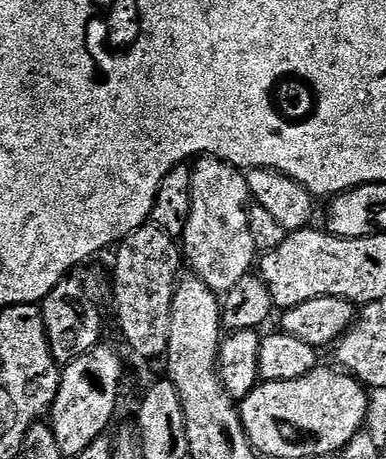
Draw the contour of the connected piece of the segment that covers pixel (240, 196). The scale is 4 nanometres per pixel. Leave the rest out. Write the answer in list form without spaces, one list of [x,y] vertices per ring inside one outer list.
[[[202,157],[190,167],[192,173],[192,209],[188,213],[188,225],[180,240],[185,262],[193,274],[204,281],[213,291],[224,293],[240,281],[240,277],[251,274],[256,263],[256,252],[252,245],[252,233],[248,233],[248,213],[252,206],[250,190],[245,174],[223,159]]]

